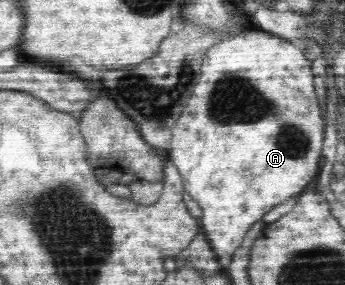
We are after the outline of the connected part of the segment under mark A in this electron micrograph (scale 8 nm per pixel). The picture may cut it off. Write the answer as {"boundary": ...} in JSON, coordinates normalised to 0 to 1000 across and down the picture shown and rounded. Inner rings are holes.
{"boundary":[[[742,95],[725,98],[716,112],[699,112],[687,126],[641,137],[629,154],[606,165],[591,189],[583,221],[586,253],[577,288],[565,298],[559,330],[542,354],[542,372],[513,421],[513,435],[499,449],[496,519],[481,537],[481,551],[496,554],[501,575],[516,589],[530,628],[533,667],[542,670],[559,702],[586,730],[586,761],[577,768],[583,814],[609,849],[609,863],[626,891],[626,909],[646,944],[672,926],[675,898],[693,877],[699,849],[710,835],[719,807],[762,765],[791,723],[826,709],[832,695],[878,674],[890,646],[919,618],[919,586],[930,561],[930,516],[939,505],[939,432],[930,411],[930,372],[907,305],[904,218],[884,204],[872,172],[861,172],[843,144],[814,137],[809,126],[748,105]]]}

